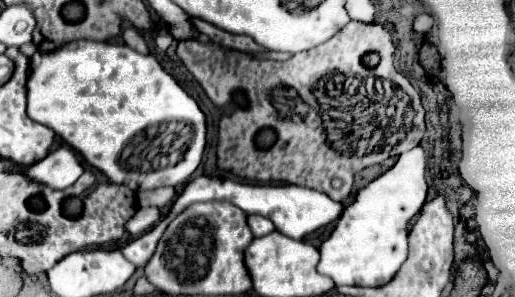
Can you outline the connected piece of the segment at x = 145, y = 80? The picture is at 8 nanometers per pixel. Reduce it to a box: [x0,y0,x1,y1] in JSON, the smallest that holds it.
[27,40,207,190]

